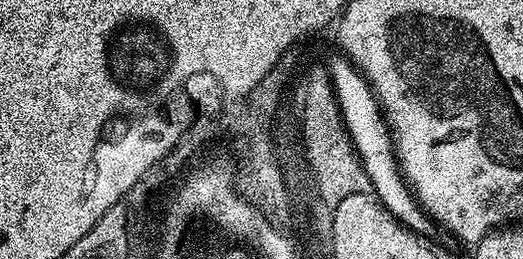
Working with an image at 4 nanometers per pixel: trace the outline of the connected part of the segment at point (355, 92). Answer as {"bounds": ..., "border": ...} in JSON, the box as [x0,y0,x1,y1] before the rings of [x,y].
{"bounds":[326,55,442,241],"border":[[[335,55],[326,60],[328,78],[332,82],[332,89],[336,92],[346,130],[372,183],[375,199],[379,200],[387,208],[389,214],[396,217],[411,232],[423,231],[429,239],[439,241],[440,232],[442,233],[441,225],[433,217],[427,215],[423,207],[414,199],[398,167],[392,133],[388,131],[388,125],[384,123],[376,95],[372,92],[370,85],[364,81],[364,75],[349,62],[347,56]]]}

